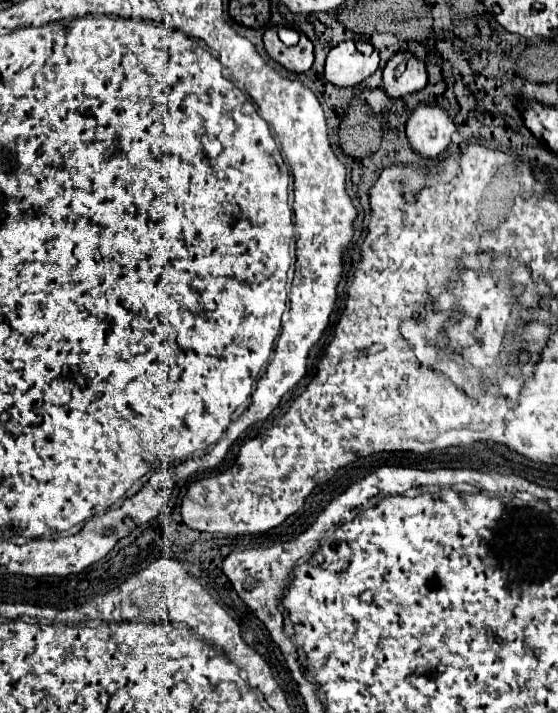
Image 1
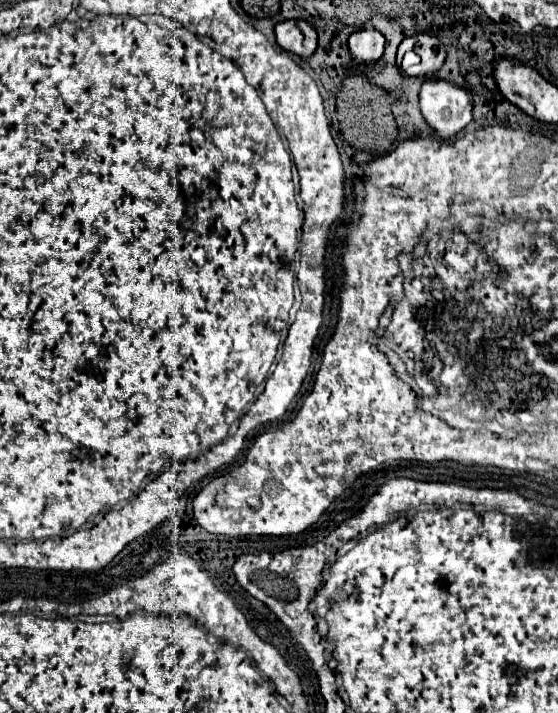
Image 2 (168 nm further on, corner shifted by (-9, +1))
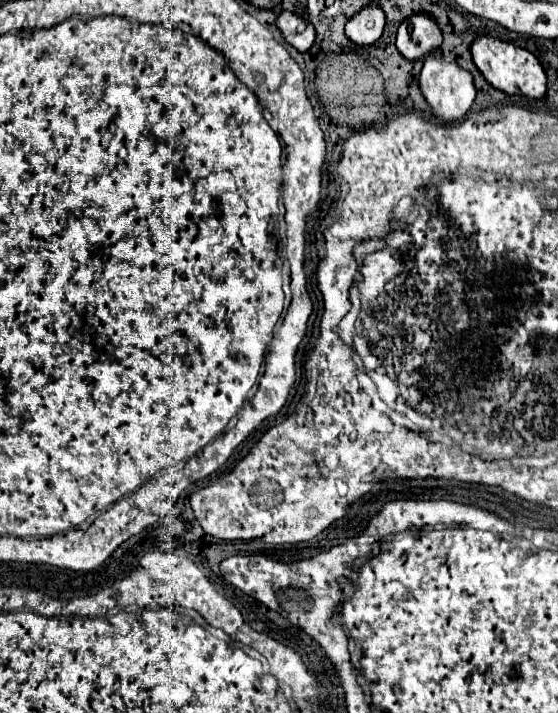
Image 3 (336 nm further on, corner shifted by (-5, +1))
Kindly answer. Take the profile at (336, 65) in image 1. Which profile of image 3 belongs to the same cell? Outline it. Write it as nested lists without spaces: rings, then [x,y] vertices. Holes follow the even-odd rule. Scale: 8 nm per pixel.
[[[363,7],[357,15],[353,15],[345,25],[345,35],[355,45],[373,45],[379,41],[385,25],[385,15],[379,7]]]

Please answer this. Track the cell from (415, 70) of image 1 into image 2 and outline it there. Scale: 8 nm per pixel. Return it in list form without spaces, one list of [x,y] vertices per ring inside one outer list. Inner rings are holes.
[[[419,33],[419,35],[411,35],[411,37],[405,37],[399,45],[399,51],[397,51],[397,61],[401,61],[403,53],[405,51],[415,51],[419,57],[421,57],[421,63],[419,63],[419,69],[421,69],[421,75],[431,75],[435,73],[443,61],[445,61],[445,47],[443,43],[433,37],[433,35],[427,35],[427,33]]]

